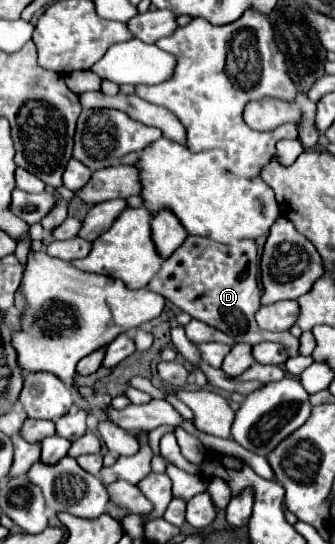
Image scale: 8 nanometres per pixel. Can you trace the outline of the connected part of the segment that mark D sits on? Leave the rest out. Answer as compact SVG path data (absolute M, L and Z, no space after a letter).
M189 235L183 245L161 265L153 275L147 289L161 293L169 303L189 313L229 337L237 343L257 345L261 341L281 343L289 357L299 355L299 339L291 333L269 333L261 331L255 323L255 311L261 307L261 291L257 285L257 243L253 239L237 241L233 245L221 245L213 239Z

